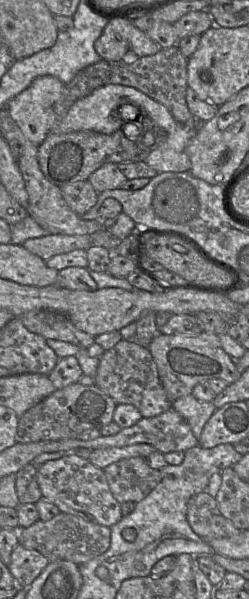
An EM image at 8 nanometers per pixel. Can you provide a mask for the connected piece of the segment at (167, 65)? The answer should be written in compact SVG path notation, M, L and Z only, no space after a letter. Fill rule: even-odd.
M176 45L170 48L162 48L154 55L143 56L134 60L108 61L101 59L99 62L82 69L65 85L60 98L54 104L54 112L59 117L64 117L76 101L88 96L95 89L108 84L119 84L133 87L163 104L179 123L198 125L198 121L189 111L186 103L187 65L188 59L182 55Z

